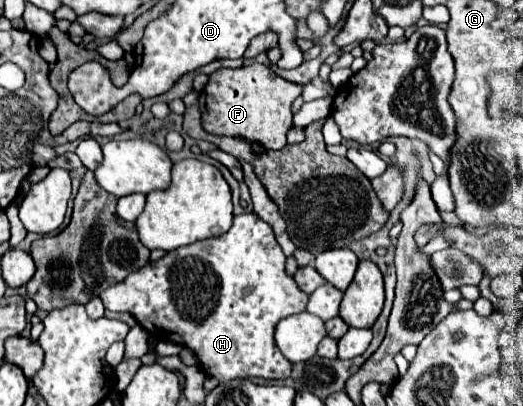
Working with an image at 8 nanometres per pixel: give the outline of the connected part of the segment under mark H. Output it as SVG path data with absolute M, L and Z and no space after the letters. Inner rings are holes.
M255 213L237 215L231 229L215 239L203 239L169 251L159 261L151 261L127 275L121 283L107 287L99 297L105 309L131 313L155 339L191 349L199 357L201 369L219 383L235 377L287 379L291 375L291 363L275 345L275 325L283 317L305 311L309 301L309 295L303 293L295 279L285 271L285 255L275 241L271 225Z

